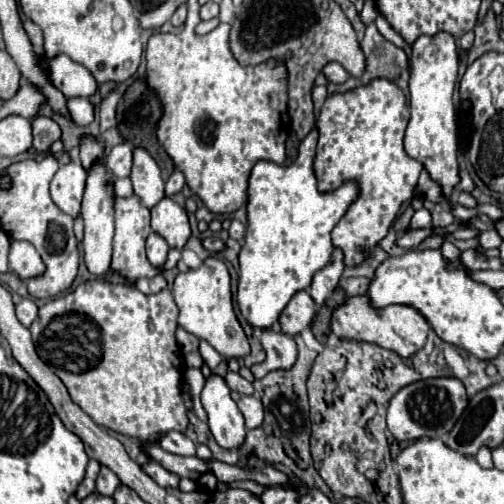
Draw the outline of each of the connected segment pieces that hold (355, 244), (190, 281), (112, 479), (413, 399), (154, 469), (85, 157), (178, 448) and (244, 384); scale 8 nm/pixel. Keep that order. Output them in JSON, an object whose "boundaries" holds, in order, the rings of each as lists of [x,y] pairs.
{"boundaries":[[[[376,79],[368,87],[358,87],[344,95],[330,95],[316,121],[318,149],[314,173],[320,191],[334,191],[344,181],[358,181],[360,197],[350,205],[346,215],[332,231],[334,247],[344,251],[346,265],[360,265],[366,259],[364,249],[376,247],[386,237],[404,201],[412,199],[422,163],[404,151],[404,131],[410,119],[406,97],[388,79]]],[[[208,257],[198,269],[188,269],[186,273],[178,273],[174,279],[172,293],[174,293],[174,301],[180,309],[178,325],[182,329],[196,335],[198,339],[208,341],[224,357],[240,359],[250,353],[248,339],[234,313],[232,291],[230,291],[230,273],[222,259]]],[[[102,467],[100,473],[98,473],[96,491],[102,493],[102,495],[114,495],[114,491],[118,489],[118,485],[120,485],[120,479],[108,467]]],[[[440,377],[440,379],[424,379],[400,389],[388,405],[386,423],[394,439],[398,441],[414,441],[422,437],[444,437],[452,431],[456,421],[460,419],[462,411],[468,405],[468,395],[464,385],[454,377]]],[[[150,461],[150,463],[144,463],[142,465],[142,469],[158,483],[158,485],[162,485],[162,487],[178,487],[178,481],[180,481],[180,477],[178,475],[172,475],[170,471],[166,471],[164,467],[160,467],[160,463],[154,463],[154,461]]],[[[86,135],[86,137],[82,137],[82,141],[80,141],[80,159],[82,159],[82,163],[84,163],[84,167],[88,169],[96,159],[102,159],[102,145],[94,139],[94,137],[90,137],[90,135]]],[[[170,431],[164,435],[164,439],[158,441],[166,451],[176,453],[176,455],[196,455],[196,445],[180,431]]],[[[228,371],[228,375],[226,375],[226,385],[228,385],[232,391],[238,391],[238,393],[242,393],[242,395],[252,395],[252,393],[254,393],[252,383],[246,381],[244,377],[240,377],[238,373],[232,373],[232,371]]]]}

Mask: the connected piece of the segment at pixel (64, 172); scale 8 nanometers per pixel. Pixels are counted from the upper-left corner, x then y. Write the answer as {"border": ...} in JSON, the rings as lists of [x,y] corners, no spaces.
{"border":[[[70,161],[56,171],[56,205],[76,217],[80,215],[80,203],[84,195],[86,171],[80,161]]]}

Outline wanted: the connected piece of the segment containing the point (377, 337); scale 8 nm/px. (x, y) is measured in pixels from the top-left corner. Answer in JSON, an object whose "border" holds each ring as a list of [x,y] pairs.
{"border":[[[364,297],[346,299],[346,303],[340,305],[332,313],[330,327],[340,339],[376,343],[376,345],[380,345],[380,347],[384,347],[384,349],[400,355],[400,357],[416,355],[424,347],[426,335],[430,331],[428,321],[418,311],[412,311],[412,307],[392,305],[392,307],[384,307],[380,311],[376,311],[374,307],[368,307],[368,299],[364,299]]]}

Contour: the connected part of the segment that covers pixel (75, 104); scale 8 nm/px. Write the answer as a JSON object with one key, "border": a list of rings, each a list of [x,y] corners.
{"border":[[[72,97],[72,99],[66,101],[66,107],[68,107],[70,119],[72,119],[74,125],[84,127],[84,125],[92,123],[92,119],[94,119],[94,105],[88,99]]]}

